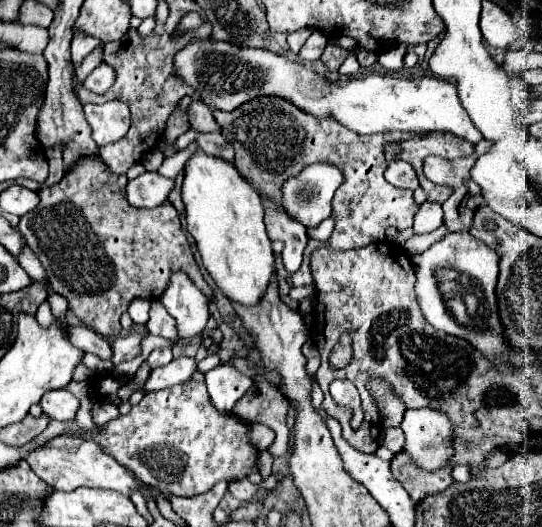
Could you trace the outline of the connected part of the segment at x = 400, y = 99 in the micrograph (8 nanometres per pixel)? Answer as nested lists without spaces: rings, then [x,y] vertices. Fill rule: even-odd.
[[[193,40],[187,48],[177,52],[175,74],[195,88],[193,98],[203,100],[213,110],[229,112],[259,94],[275,94],[313,116],[333,116],[341,126],[347,126],[357,134],[379,134],[393,130],[417,134],[447,132],[473,144],[483,138],[481,132],[477,132],[477,126],[471,122],[467,110],[459,102],[455,82],[435,76],[393,78],[371,74],[367,78],[351,80],[343,86],[331,86],[325,78],[317,76],[303,64],[289,62],[287,58],[267,50],[237,48],[229,42],[217,40]],[[241,74],[247,74],[247,78],[243,80],[243,88],[237,90],[235,82],[241,78]],[[249,76],[255,76],[255,80],[249,80]]]

